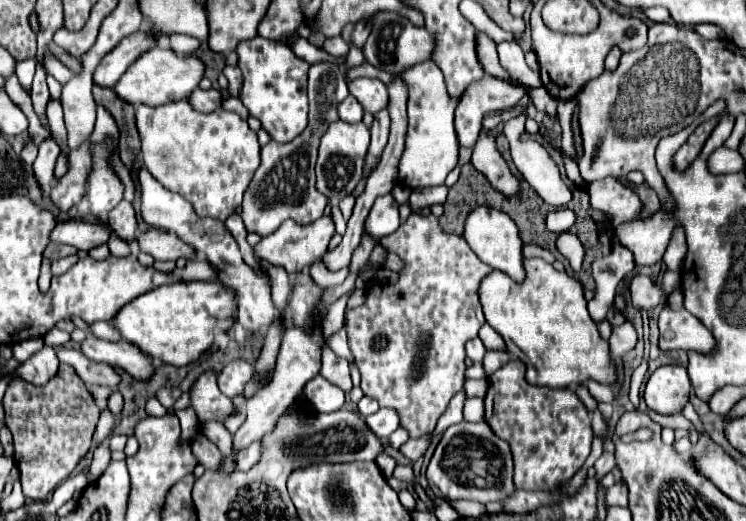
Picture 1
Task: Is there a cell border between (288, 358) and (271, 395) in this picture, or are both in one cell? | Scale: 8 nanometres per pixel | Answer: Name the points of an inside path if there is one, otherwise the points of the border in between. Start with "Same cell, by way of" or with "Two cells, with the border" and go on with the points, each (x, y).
Same cell, by way of (283, 376)

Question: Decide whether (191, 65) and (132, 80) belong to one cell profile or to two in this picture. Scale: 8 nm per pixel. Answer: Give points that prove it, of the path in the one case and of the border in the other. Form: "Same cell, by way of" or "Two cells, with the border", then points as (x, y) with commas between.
Same cell, by way of (137, 73)

